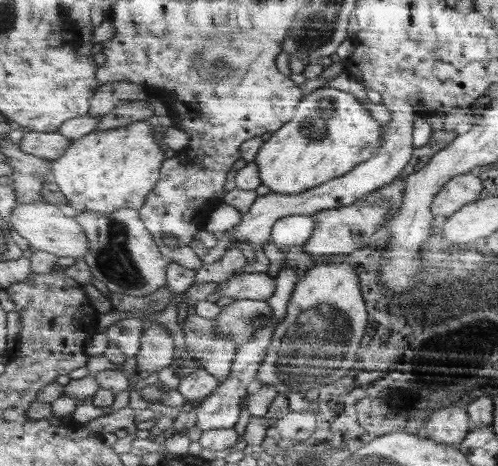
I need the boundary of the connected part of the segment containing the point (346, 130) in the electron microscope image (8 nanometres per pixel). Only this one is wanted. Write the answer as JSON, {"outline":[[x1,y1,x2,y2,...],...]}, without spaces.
{"outline":[[318,88,308,94,297,105,296,115,284,127,278,128,266,136,265,144,257,152,255,162,258,164,258,174,264,186,272,193,282,195,302,195,302,192,320,187,329,180,337,179,370,160,382,143,382,130,378,120,374,119,354,94,337,88]]}

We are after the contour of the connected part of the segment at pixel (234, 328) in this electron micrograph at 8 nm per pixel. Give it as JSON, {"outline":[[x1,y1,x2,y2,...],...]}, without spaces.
{"outline":[[238,299,222,308,215,318,216,332,240,349,251,342,256,330,272,320,272,307,265,300]]}

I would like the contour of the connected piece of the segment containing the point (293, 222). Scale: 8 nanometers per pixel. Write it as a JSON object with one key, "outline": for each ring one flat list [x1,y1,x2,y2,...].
{"outline":[[288,216,273,225,271,242,280,250,288,250,295,245,303,246,313,235,312,216]]}

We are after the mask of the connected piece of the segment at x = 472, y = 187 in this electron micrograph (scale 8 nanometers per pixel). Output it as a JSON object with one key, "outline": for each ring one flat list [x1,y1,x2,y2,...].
{"outline":[[473,173,454,176,441,188,432,202,433,217,453,216,467,204,477,202,480,192,482,192,482,182]]}

